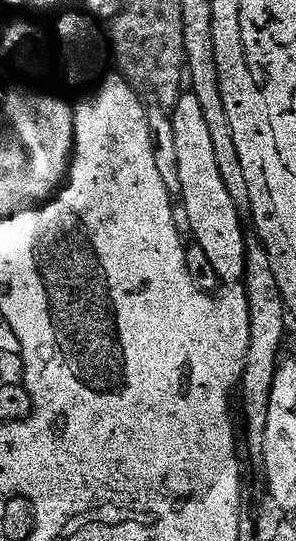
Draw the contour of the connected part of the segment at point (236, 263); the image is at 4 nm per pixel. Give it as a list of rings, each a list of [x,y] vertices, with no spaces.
[[[191,93],[182,94],[181,99],[171,108],[171,118],[175,129],[175,150],[179,156],[179,181],[183,181],[183,189],[179,196],[180,203],[185,206],[184,222],[193,230],[196,246],[207,253],[215,273],[222,284],[237,285],[244,280],[247,265],[247,236],[241,224],[242,212],[238,211],[235,201],[231,201],[231,193],[227,193],[227,185],[223,185],[223,177],[219,174],[219,164],[215,161],[215,145],[211,142],[211,128],[207,125],[207,117],[203,117],[203,109],[199,106],[199,97]]]

